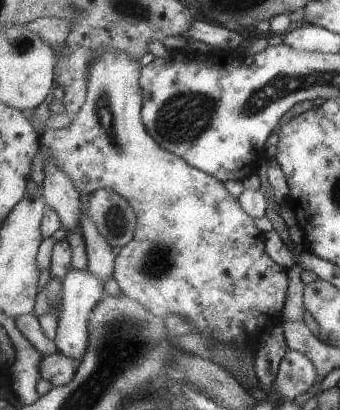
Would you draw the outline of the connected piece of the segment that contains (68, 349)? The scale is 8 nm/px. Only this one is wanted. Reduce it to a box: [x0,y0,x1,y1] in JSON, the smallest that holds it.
[55,269,106,364]

